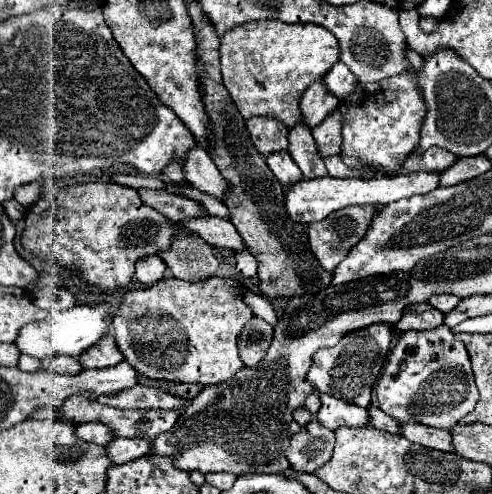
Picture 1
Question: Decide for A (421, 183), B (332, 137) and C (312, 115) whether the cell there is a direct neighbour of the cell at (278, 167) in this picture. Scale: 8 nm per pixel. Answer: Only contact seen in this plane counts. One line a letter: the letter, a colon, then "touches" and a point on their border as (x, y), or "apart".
A: touches (294, 183)
B: apart
C: apart

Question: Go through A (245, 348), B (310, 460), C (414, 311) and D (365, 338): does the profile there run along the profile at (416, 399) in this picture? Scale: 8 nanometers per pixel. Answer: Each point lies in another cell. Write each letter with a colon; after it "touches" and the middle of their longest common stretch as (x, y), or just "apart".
A: apart
B: apart
C: touches (420, 330)
D: touches (383, 366)

